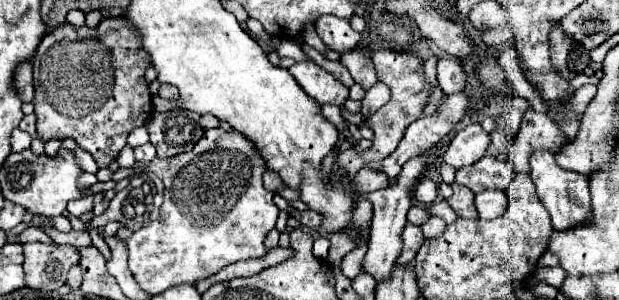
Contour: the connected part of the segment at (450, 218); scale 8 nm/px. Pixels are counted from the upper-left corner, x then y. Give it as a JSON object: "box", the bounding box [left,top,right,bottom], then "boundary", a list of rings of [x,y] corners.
{"box":[429,200,457,224],"boundary":[[[443,200],[443,202],[433,202],[431,206],[429,206],[429,214],[431,216],[441,216],[447,224],[451,224],[451,222],[455,222],[457,220],[457,214],[451,210],[451,206]]]}

